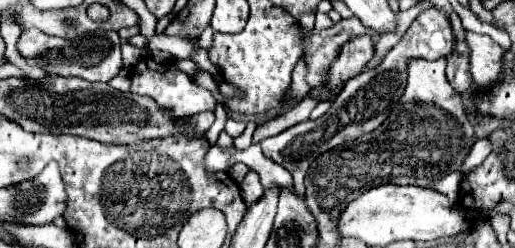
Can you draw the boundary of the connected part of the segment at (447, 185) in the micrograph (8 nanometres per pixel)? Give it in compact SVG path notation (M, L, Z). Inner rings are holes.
M449 173L447 177L439 179L439 181L433 181L429 187L433 187L435 191L441 191L443 195L449 197L451 203L455 203L457 195L459 195L459 179L461 179L461 173Z

